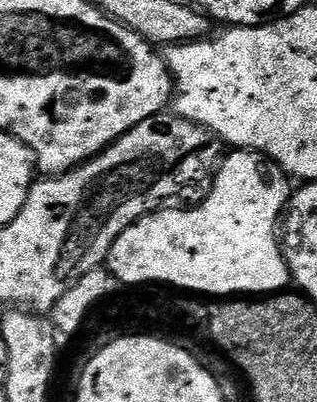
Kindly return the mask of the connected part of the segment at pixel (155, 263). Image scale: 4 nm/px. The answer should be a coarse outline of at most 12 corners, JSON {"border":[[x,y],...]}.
{"border":[[231,150],[187,211],[116,237],[119,284],[281,292],[291,180]]}

